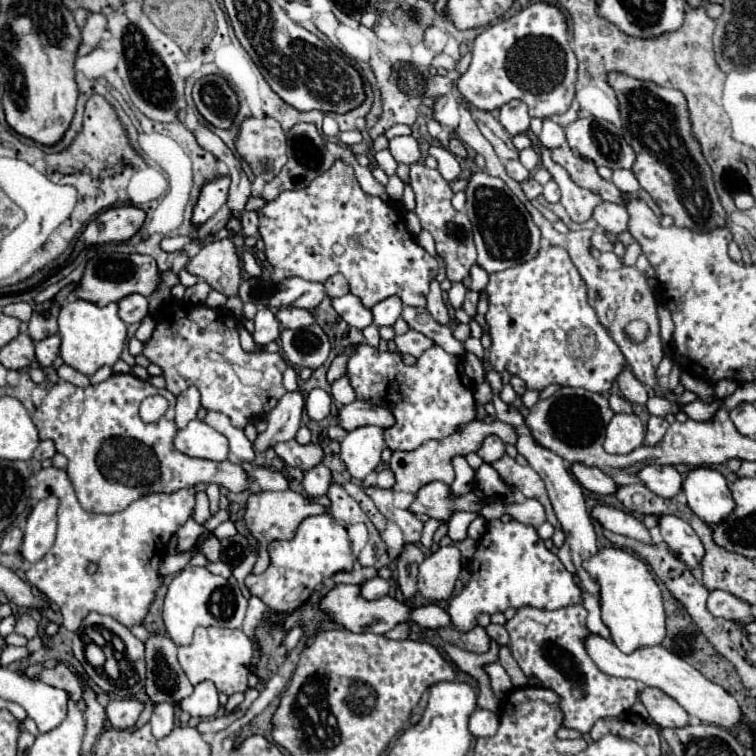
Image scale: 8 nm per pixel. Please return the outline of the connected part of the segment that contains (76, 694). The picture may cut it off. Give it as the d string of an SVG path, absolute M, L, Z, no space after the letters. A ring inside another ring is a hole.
M60 662L56 668L52 668L52 670L48 670L48 672L36 672L36 674L32 674L30 678L40 678L40 680L42 680L44 684L48 684L48 686L62 688L62 690L70 692L70 696L72 696L76 702L82 698L82 686L80 686L78 678L76 678L76 676L70 672L70 668L64 666L62 662Z

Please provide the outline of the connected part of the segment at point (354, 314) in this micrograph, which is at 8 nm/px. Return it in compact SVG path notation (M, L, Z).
M354 294L334 298L332 306L340 314L340 318L346 320L350 326L364 330L366 326L372 324L372 310L366 310L366 306L362 306L362 300Z

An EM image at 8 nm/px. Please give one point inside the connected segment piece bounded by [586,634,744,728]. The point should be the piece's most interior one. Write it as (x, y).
(657, 667)

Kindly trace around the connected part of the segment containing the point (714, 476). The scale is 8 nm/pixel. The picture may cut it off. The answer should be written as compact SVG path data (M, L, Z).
M696 468L684 478L684 494L692 512L710 526L734 512L734 498L726 478L714 468Z

